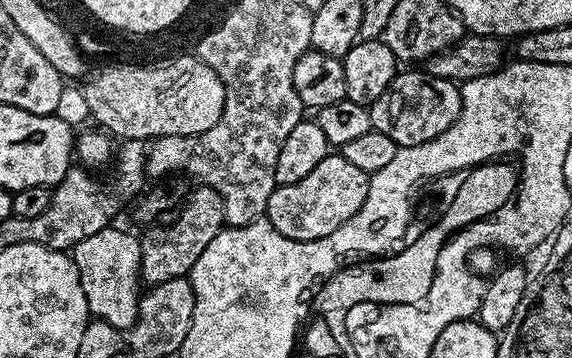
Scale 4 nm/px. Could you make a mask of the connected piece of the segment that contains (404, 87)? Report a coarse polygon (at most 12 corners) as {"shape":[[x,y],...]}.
{"shape":[[397,73],[370,107],[397,147],[432,144],[462,112],[460,86]]}

